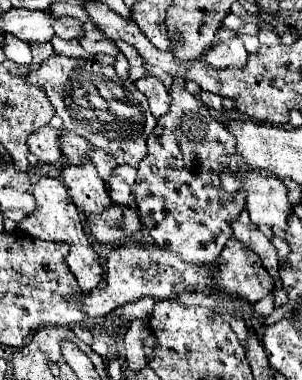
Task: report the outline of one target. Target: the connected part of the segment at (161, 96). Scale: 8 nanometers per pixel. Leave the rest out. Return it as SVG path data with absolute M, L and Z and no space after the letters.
M145 76L145 78L139 78L135 82L135 86L139 88L139 92L143 92L147 96L155 118L159 118L161 114L165 114L169 110L169 94L167 94L167 88L163 86L163 82L159 78Z

